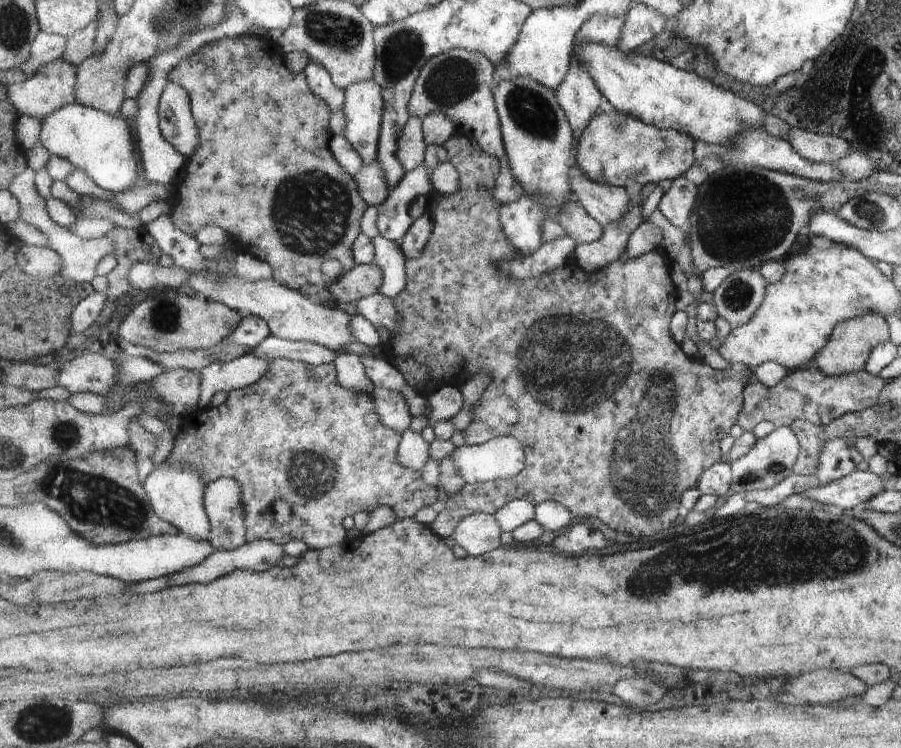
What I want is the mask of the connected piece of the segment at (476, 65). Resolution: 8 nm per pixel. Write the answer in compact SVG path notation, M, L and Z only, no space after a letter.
M457 47L427 61L417 79L408 109L411 116L421 118L437 111L445 113L457 126L455 135L466 137L487 155L500 160L501 173L496 180L494 197L502 206L521 200L526 192L511 170L493 94L495 84L496 68L489 58L480 52Z

